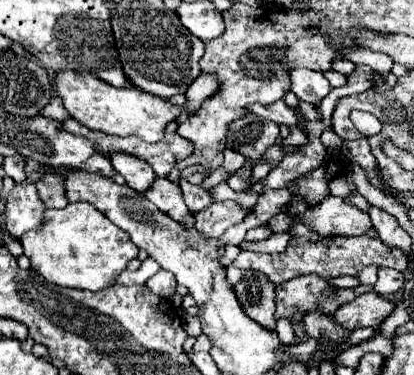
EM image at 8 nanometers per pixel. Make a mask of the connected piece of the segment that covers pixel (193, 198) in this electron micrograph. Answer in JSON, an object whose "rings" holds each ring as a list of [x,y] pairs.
{"rings":[[[187,167],[181,173],[181,189],[183,189],[183,195],[185,195],[185,203],[187,203],[191,213],[199,213],[207,205],[211,205],[211,195],[201,185],[191,185],[187,181],[187,175],[191,175],[191,167]]]}

